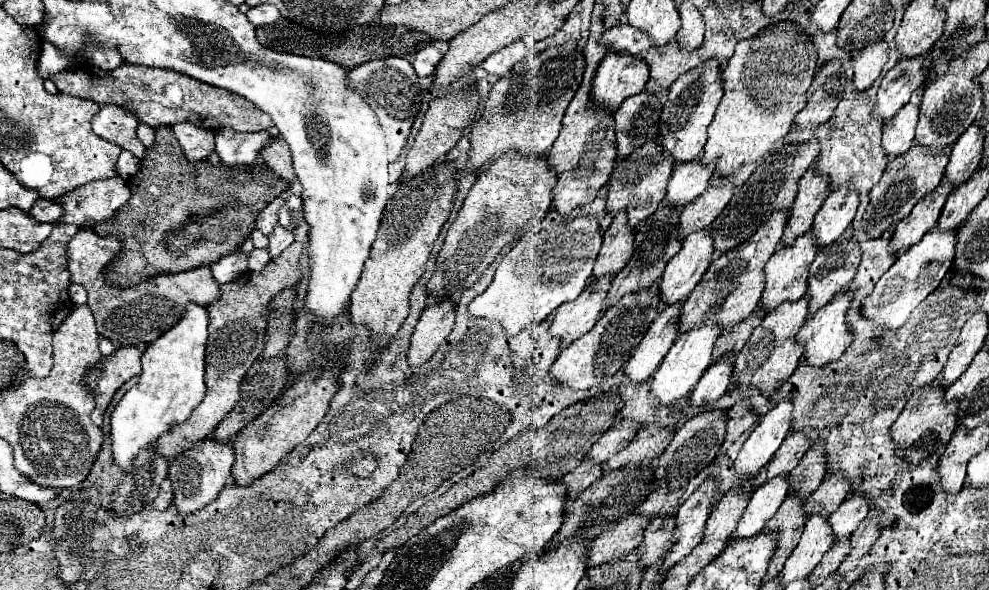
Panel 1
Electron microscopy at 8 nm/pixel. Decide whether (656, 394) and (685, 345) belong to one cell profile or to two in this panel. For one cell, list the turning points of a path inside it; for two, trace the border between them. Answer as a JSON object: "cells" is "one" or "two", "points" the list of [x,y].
{"cells":"one","points":[[683,356]]}

